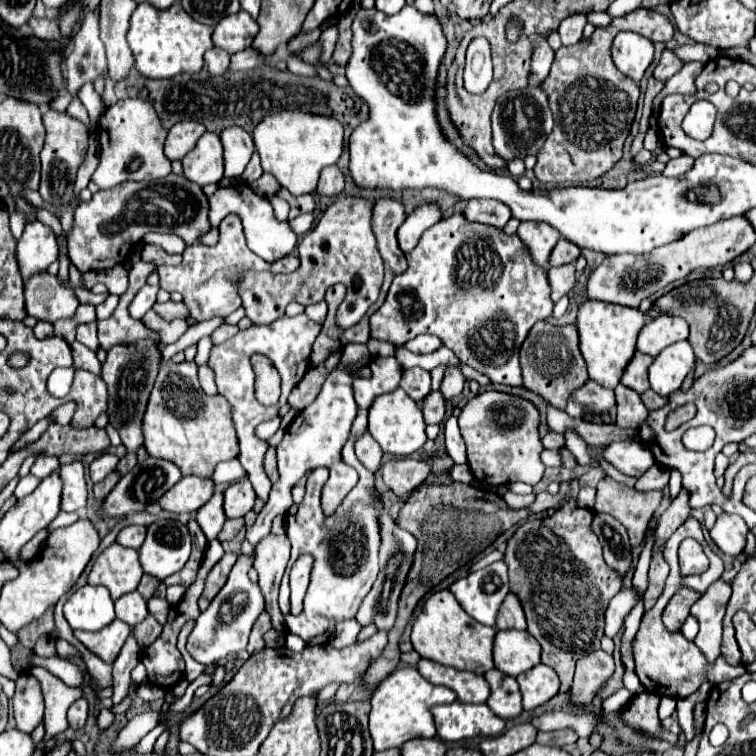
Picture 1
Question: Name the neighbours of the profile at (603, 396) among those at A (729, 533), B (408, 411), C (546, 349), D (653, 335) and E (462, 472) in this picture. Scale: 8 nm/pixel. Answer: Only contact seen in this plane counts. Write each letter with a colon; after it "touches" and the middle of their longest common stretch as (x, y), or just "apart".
A: apart
B: apart
C: touches (573, 392)
D: apart
E: apart

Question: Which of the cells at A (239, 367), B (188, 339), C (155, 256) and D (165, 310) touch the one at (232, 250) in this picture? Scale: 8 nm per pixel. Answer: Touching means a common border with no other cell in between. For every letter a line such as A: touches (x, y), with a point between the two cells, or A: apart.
A: apart
B: touches (211, 318)
C: touches (172, 265)
D: touches (186, 308)

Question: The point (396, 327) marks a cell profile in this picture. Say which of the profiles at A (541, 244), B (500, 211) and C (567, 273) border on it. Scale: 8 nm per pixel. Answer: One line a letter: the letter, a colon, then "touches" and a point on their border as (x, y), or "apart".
A: touches (529, 251)
B: touches (480, 222)
C: touches (549, 285)

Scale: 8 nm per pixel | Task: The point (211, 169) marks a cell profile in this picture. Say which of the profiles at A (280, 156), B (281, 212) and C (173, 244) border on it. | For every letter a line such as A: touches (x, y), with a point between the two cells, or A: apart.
A: apart
B: apart
C: apart

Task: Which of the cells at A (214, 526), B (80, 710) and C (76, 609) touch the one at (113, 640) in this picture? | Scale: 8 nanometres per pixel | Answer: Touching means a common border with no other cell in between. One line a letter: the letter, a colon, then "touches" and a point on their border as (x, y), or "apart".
A: apart
B: apart
C: touches (99, 629)

